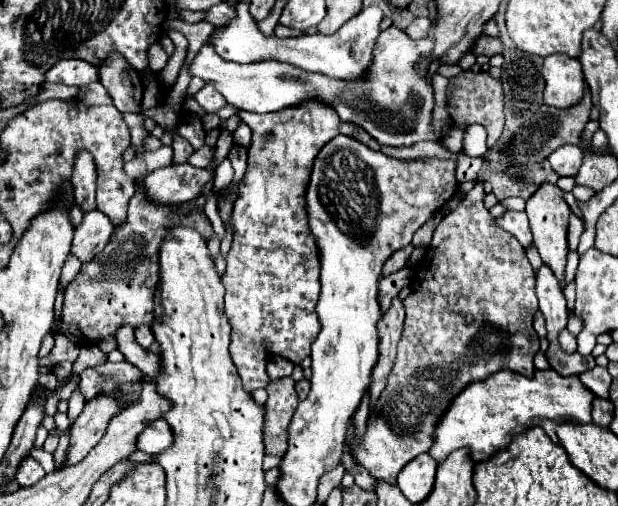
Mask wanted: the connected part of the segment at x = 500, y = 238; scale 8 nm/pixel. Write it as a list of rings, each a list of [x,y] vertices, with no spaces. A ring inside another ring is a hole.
[[[478,180],[476,186],[468,192],[468,196],[458,204],[456,210],[452,210],[440,224],[438,228],[434,230],[434,238],[430,242],[430,248],[426,248],[426,254],[422,258],[422,262],[416,266],[416,280],[414,280],[414,286],[410,284],[412,292],[404,298],[404,310],[406,310],[406,320],[404,320],[404,332],[402,332],[402,338],[398,342],[398,354],[396,354],[396,362],[394,362],[394,368],[392,372],[388,374],[388,384],[384,388],[384,392],[380,394],[380,398],[376,400],[372,412],[370,412],[370,418],[366,422],[366,432],[360,436],[360,440],[356,438],[356,426],[354,422],[350,422],[350,438],[346,440],[346,448],[352,452],[352,456],[356,458],[358,464],[362,464],[374,478],[382,478],[386,480],[388,484],[396,484],[396,476],[398,472],[412,460],[416,458],[418,454],[422,452],[428,452],[434,444],[434,430],[440,422],[440,418],[444,416],[444,412],[450,408],[452,400],[472,382],[478,382],[478,380],[486,380],[488,376],[496,374],[498,370],[512,370],[512,372],[518,372],[518,374],[524,374],[524,376],[534,376],[536,368],[534,368],[534,356],[538,354],[540,350],[540,338],[536,334],[536,330],[532,328],[532,318],[534,318],[534,312],[538,310],[538,298],[536,298],[536,292],[534,292],[534,270],[526,258],[526,250],[522,248],[522,244],[508,232],[504,232],[502,228],[498,228],[492,218],[488,218],[488,208],[484,206],[482,202],[482,196],[484,196],[484,182]]]

